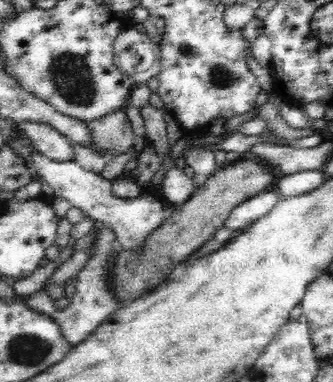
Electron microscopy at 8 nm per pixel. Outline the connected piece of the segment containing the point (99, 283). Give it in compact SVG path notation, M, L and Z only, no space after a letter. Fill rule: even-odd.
M94 220L94 228L96 231L92 243L89 247L89 258L84 264L84 267L78 272L75 281L75 293L67 307L58 310L52 307L47 301L47 296L44 289L37 291L29 296L17 296L16 299L26 305L32 311L52 316L56 325L60 326L60 331L64 334L64 339L69 345L75 346L82 343L94 330L113 312L116 311L122 304L113 299L109 287L107 287L107 269L109 268L109 257L113 256L114 252L118 252L120 247L117 246L117 238L112 229L104 226L101 221Z

